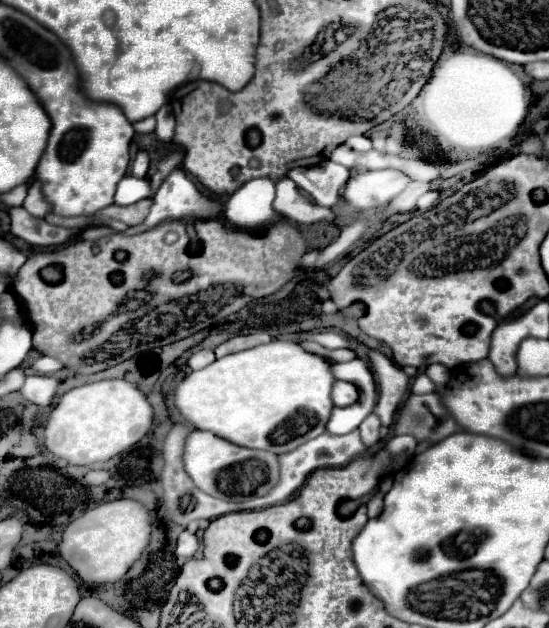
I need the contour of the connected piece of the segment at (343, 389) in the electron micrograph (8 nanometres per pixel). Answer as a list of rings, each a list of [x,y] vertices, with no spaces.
[[[336,381],[332,387],[332,401],[336,407],[346,407],[358,399],[358,389],[348,381]]]

